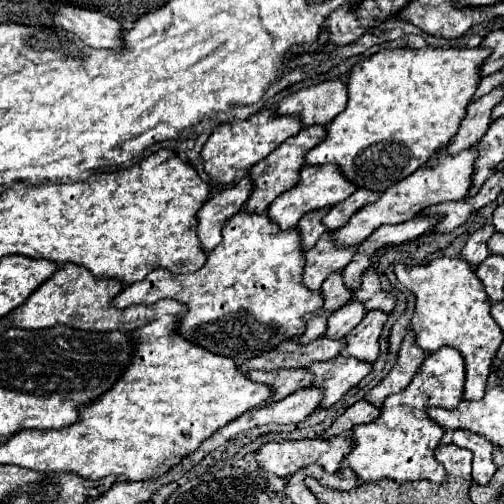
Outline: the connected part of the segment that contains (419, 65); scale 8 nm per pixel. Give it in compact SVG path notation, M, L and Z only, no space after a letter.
M425 46L419 50L411 48L381 50L371 58L355 64L347 82L349 90L347 108L339 116L335 116L335 120L327 126L327 138L305 156L307 164L317 166L335 162L339 164L347 180L355 182L359 188L385 192L395 182L413 174L423 162L429 160L429 156L435 150L451 142L481 82L481 64L489 56L491 56L489 48Z

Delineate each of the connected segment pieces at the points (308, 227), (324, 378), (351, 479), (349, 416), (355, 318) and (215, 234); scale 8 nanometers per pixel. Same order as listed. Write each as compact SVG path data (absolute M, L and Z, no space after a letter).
M321 208L321 210L313 210L313 212L307 212L297 228L301 230L301 242L303 242L303 250L311 250L315 246L315 242L319 240L319 236L327 230L325 224L321 222L321 218L329 212L331 208Z
M335 356L331 360L311 364L309 370L315 374L313 386L325 388L325 398L321 408L329 408L335 402L339 402L351 388L355 388L371 372L371 364L355 358Z
M343 466L339 468L335 474L331 474L331 478L335 478L335 488L337 490L351 490L357 486L357 476L355 472L349 468L349 466Z
M359 400L355 402L351 408L345 410L345 414L341 416L341 434L349 432L355 424L365 424L371 422L379 416L379 408L369 404L367 400Z
M359 300L349 302L347 306L343 306L343 308L339 308L337 312L331 314L325 336L333 338L333 340L347 336L365 318L365 314L367 314L367 310Z
M245 176L243 180L239 180L231 188L221 190L217 196L209 198L203 204L203 208L197 214L199 218L197 232L203 250L211 252L221 242L223 224L243 208L243 204L251 196L251 190L253 190L253 180Z

